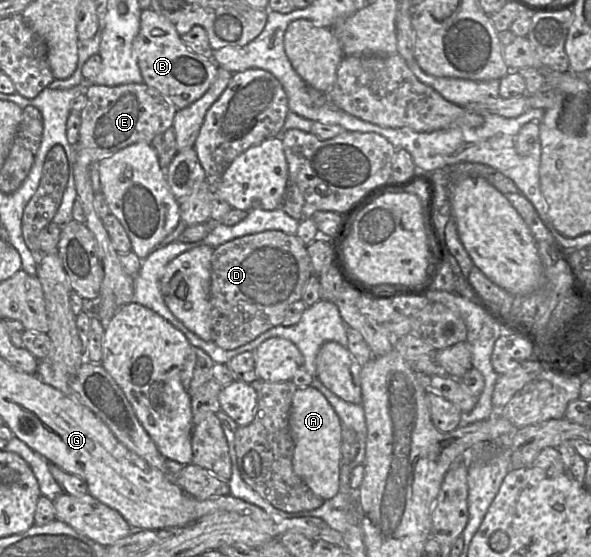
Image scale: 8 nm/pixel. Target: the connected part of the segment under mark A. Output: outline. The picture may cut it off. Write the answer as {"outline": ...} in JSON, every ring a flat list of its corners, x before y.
{"outline":[[312,386,299,388,293,395,289,427,294,441,293,470,325,501,340,491,342,423,326,397]]}

